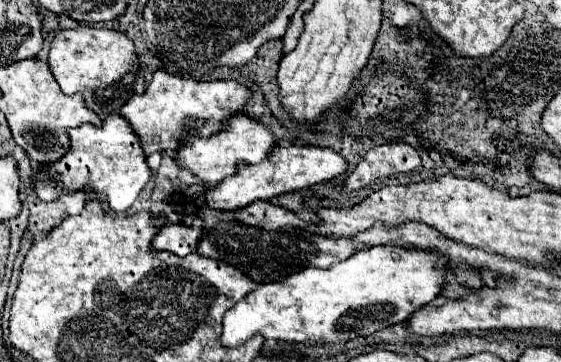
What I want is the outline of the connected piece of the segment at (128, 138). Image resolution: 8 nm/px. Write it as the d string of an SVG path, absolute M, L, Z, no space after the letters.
M111 114L101 128L83 124L69 130L71 150L55 164L43 166L37 172L37 194L41 200L57 200L65 192L75 192L85 186L91 186L109 198L109 206L115 212L131 208L141 188L149 182L151 170L147 166L147 156L141 150L137 134L133 134L129 122L121 114Z

